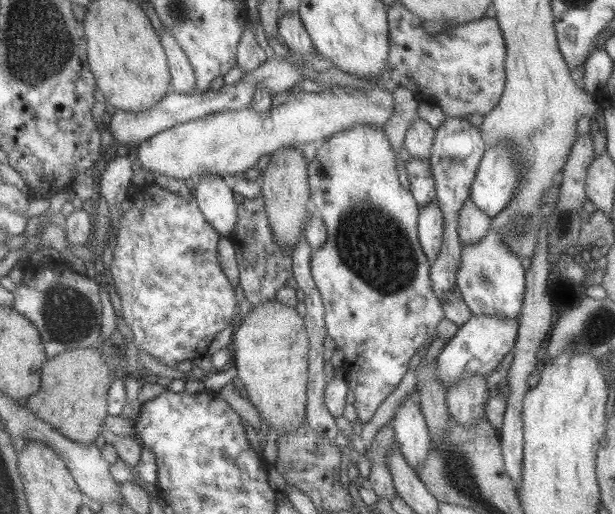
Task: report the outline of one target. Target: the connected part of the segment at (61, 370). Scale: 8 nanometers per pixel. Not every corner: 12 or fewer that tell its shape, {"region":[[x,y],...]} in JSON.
{"region":[[95,348],[45,360],[24,405],[93,444],[118,375]]}

